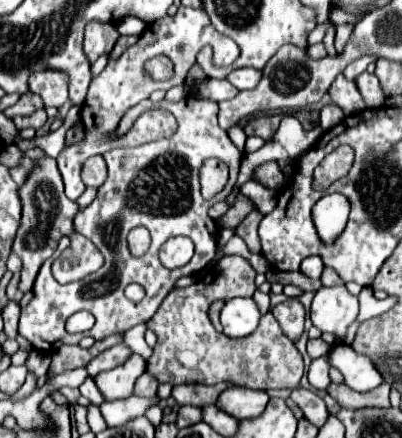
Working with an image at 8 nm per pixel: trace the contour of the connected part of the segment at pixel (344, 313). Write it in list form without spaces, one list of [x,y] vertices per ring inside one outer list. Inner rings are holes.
[[[320,287],[316,291],[310,307],[310,319],[312,325],[318,327],[322,333],[332,333],[344,341],[348,327],[356,321],[356,317],[358,317],[358,297],[350,295],[346,287]]]

